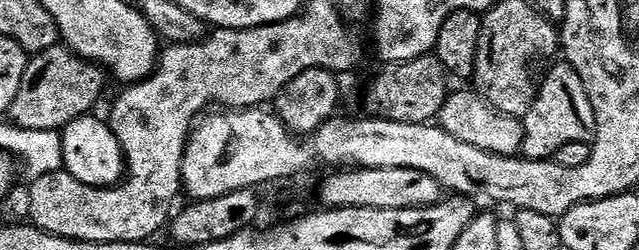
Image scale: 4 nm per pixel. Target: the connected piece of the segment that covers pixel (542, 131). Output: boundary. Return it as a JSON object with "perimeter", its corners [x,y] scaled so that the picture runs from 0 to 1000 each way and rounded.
{"perimeter":[[[875,248],[858,284],[844,340],[844,372],[834,424],[817,468],[818,600],[817,620],[828,640],[861,644],[890,568],[931,568],[934,472],[928,456],[928,408],[915,376],[915,328],[886,248]]]}

